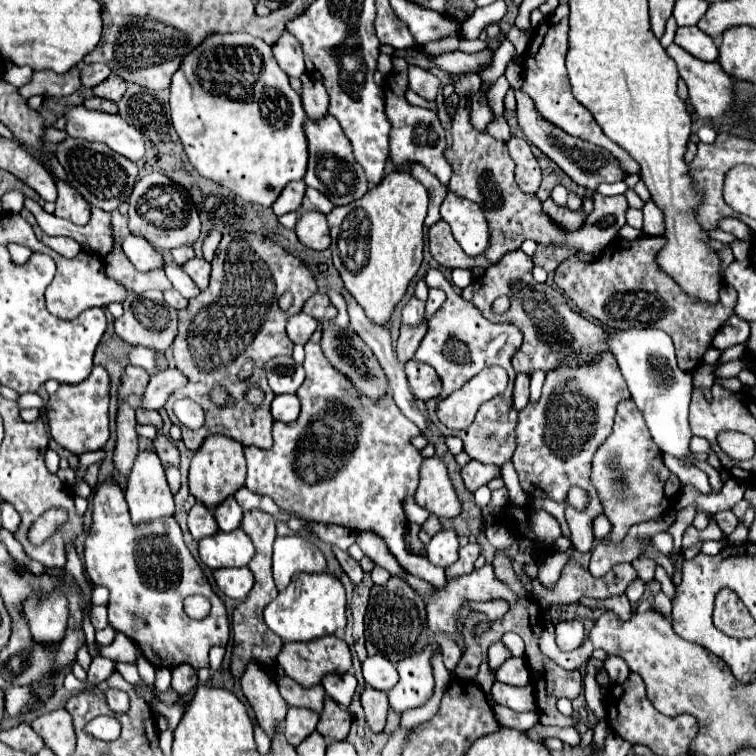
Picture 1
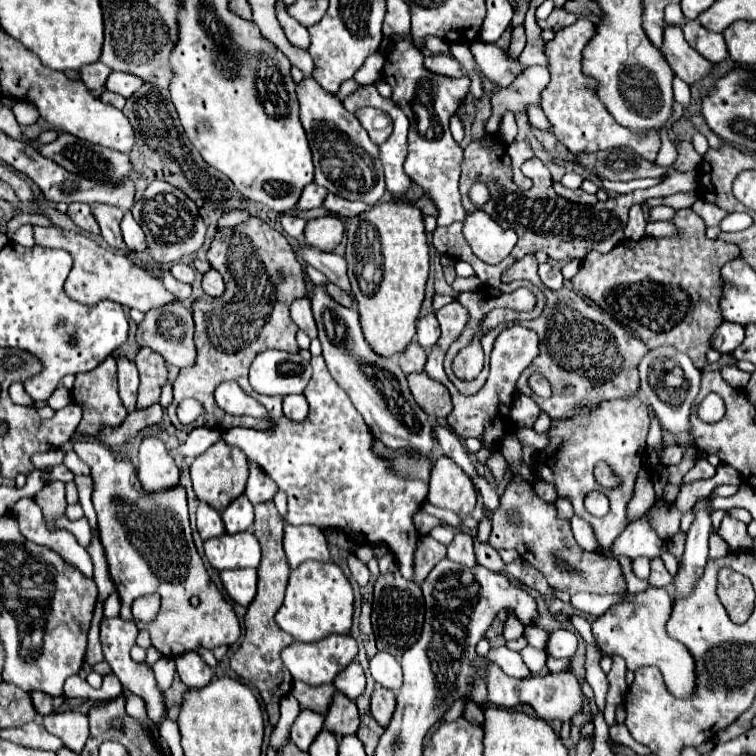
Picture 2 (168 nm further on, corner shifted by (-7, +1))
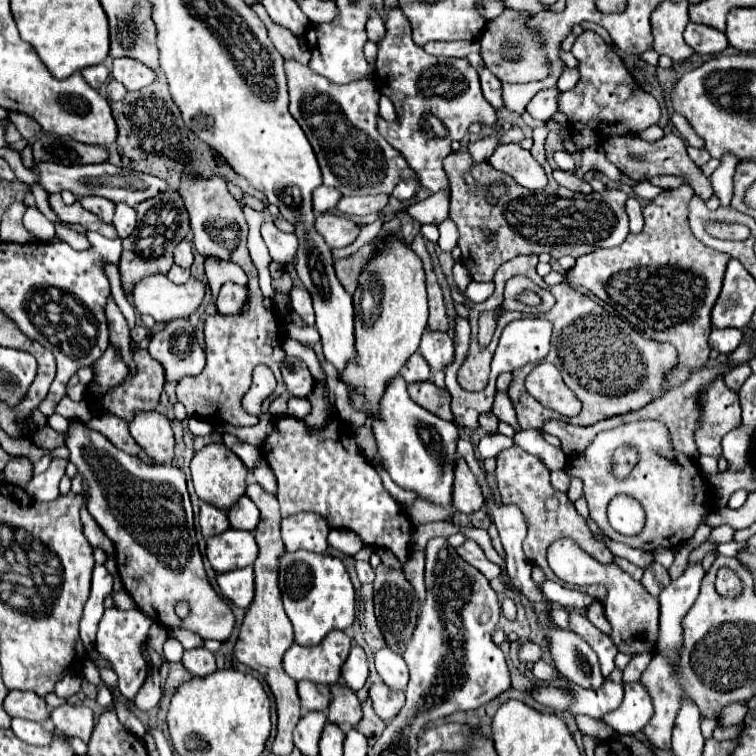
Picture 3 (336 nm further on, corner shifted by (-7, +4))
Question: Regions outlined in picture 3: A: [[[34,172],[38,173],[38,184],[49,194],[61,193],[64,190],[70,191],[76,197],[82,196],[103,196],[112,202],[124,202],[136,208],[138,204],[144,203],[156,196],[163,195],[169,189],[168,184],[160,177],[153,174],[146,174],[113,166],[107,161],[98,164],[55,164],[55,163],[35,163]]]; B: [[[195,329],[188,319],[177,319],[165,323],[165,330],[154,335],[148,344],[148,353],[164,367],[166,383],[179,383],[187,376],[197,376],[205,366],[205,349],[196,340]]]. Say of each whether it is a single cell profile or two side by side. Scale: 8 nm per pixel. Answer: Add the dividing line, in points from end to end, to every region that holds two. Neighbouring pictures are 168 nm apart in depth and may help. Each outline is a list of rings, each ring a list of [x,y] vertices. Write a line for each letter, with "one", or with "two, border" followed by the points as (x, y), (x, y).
A: one
B: one

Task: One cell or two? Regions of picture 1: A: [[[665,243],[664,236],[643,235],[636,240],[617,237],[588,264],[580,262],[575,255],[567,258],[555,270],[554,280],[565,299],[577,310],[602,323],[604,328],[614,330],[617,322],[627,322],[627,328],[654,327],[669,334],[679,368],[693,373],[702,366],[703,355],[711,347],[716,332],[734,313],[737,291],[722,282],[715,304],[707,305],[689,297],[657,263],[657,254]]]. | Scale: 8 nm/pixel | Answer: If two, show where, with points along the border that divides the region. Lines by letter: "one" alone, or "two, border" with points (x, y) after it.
A: one

